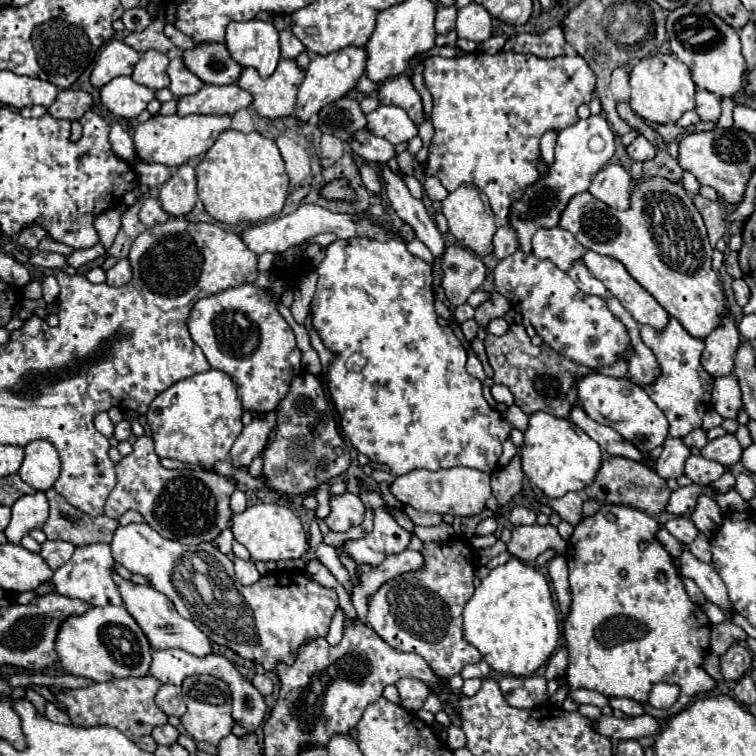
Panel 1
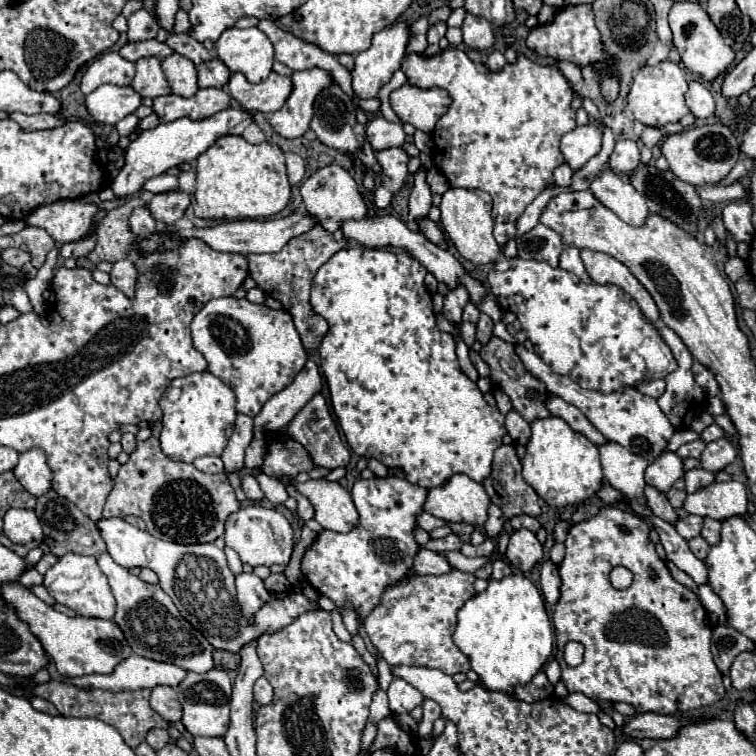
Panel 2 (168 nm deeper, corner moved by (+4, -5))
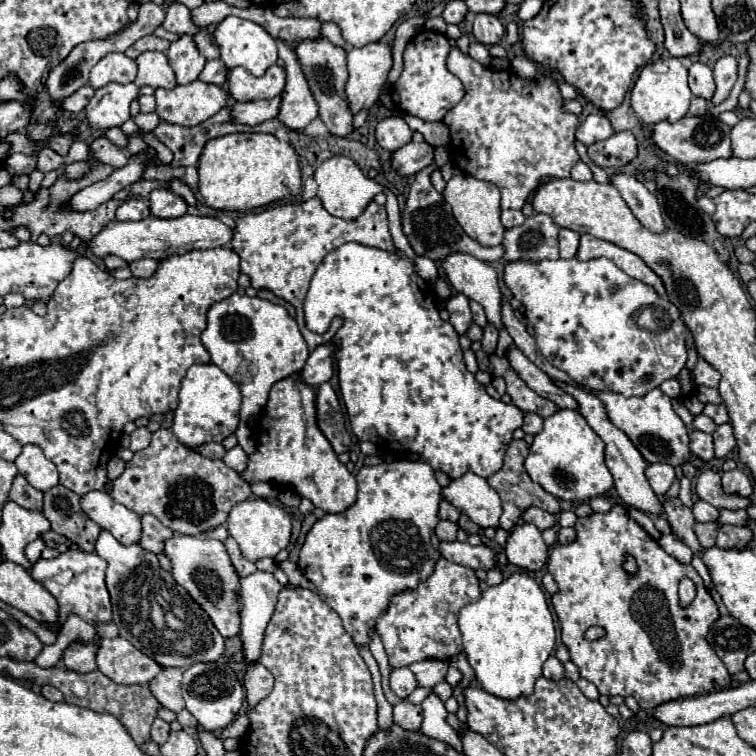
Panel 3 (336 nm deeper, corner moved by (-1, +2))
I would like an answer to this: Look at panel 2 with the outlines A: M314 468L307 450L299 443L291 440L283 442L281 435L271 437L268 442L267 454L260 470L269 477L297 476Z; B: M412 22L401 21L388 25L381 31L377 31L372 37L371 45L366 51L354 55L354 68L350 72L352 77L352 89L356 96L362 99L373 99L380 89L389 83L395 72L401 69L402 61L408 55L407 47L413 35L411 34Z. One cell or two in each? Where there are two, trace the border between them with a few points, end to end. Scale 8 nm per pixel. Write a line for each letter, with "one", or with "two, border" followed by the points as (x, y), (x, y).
A: one
B: one

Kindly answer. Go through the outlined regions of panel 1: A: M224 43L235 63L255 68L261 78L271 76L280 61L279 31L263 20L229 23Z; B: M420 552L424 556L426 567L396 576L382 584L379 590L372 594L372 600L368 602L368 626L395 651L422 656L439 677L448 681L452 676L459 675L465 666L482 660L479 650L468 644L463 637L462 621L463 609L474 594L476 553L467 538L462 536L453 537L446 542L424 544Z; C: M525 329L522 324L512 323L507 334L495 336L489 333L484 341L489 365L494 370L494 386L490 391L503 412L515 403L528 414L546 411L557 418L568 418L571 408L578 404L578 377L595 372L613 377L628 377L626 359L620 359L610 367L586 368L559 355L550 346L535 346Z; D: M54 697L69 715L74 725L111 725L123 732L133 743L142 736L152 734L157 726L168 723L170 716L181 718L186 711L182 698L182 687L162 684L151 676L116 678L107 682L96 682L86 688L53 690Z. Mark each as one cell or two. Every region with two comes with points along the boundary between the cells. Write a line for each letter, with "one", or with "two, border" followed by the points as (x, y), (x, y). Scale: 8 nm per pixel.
A: one
B: one
C: two, border (494, 384), (503, 384), (511, 392), (514, 402)
D: two, border (162, 684), (156, 690), (153, 699), (167, 717)

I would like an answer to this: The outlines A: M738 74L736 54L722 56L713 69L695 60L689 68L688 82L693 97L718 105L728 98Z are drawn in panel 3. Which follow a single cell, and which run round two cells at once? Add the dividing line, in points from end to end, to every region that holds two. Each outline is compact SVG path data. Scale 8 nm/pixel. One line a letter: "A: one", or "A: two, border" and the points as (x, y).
A: two, border (713, 69), (715, 90), (709, 101)

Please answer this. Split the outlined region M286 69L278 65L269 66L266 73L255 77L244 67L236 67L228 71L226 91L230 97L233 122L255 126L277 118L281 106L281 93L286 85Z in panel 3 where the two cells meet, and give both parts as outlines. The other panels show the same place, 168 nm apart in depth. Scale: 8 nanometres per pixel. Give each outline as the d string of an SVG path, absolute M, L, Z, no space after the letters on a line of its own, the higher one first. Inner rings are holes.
M278 65L269 66L259 77L244 67L236 67L228 71L225 88L232 102L253 102L281 95L286 79L285 67Z
M279 95L270 99L253 100L253 102L230 102L233 122L255 126L271 118L277 118L281 101Z

